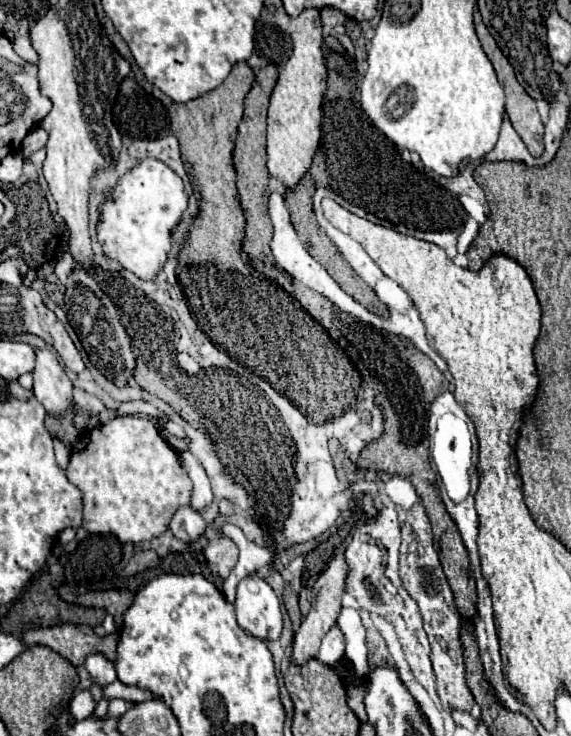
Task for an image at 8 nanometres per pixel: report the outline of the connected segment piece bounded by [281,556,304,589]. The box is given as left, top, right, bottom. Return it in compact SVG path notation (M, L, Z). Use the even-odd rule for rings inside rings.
M298 556L281 572L283 579L289 582L294 589L301 580L301 570L304 566L304 556Z

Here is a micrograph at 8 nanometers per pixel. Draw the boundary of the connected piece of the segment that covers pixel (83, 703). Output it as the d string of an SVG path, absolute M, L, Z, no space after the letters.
M81 690L81 692L77 692L77 694L73 696L73 700L71 700L71 704L69 704L69 710L71 710L71 714L73 714L75 720L83 720L83 718L87 718L87 716L93 714L95 706L97 706L97 704L95 704L91 692L89 692L89 690Z

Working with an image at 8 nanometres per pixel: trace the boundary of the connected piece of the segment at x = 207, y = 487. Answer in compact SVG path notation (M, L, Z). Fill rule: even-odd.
M175 450L177 456L179 456L179 462L181 466L185 468L185 472L189 474L191 482L193 482L193 496L191 496L191 506L195 510L203 510L203 506L207 506L213 498L213 492L211 492L211 484L209 484L209 478L203 470L203 466L195 460L195 456L187 450Z

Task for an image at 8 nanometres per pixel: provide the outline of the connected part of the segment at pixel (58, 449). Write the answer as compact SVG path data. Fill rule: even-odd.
M57 438L53 440L53 446L55 446L55 458L57 458L57 464L61 466L61 470L67 468L67 462L69 462L69 450L65 448L63 442L59 442Z

